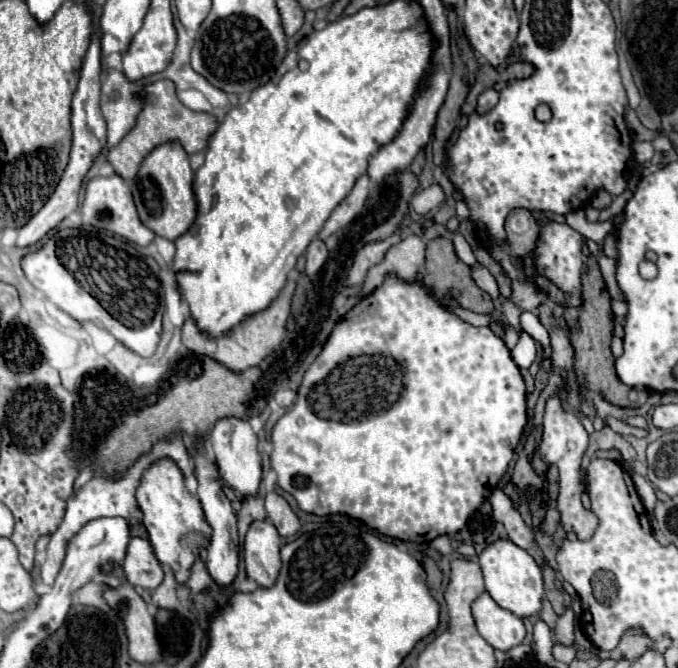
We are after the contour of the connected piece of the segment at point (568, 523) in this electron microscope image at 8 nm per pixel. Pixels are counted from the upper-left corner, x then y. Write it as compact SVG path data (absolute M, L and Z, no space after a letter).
M561 372L561 378L565 380L565 390L553 394L547 404L545 404L545 412L543 412L543 434L541 434L541 442L537 442L535 450L527 456L529 460L533 460L535 456L539 456L547 466L555 466L559 470L559 496L557 496L557 510L561 514L561 526L563 530L569 534L573 532L579 540L589 540L599 524L597 516L591 510L585 510L581 504L581 494L585 492L583 480L581 480L581 460L583 454L589 446L589 434L585 432L579 416L571 410L563 408L563 402L567 402L567 372Z

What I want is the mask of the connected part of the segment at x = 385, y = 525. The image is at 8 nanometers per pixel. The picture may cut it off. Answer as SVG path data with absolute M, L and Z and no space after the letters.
M385 276L379 288L359 300L343 316L343 320L335 324L321 354L305 372L299 386L297 402L279 418L271 432L271 442L275 448L271 454L271 466L277 472L279 486L297 500L303 512L311 512L317 516L347 514L385 536L411 540L417 544L431 542L441 534L459 532L475 514L475 510L487 500L489 492L495 490L501 482L527 424L525 398L527 390L519 366L511 360L511 352L505 342L491 328L477 328L461 320L457 314L443 308L441 302L435 300L435 296L431 296L431 292L427 292L427 288L423 288L419 282L405 282L399 280L399 276Z

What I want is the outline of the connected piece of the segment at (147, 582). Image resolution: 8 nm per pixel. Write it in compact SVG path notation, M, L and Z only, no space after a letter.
M131 538L127 546L127 556L123 560L125 580L133 586L155 590L163 582L163 568L151 552L149 540Z

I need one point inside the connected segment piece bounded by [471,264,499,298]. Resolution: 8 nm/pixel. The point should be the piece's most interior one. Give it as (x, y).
(485, 281)

